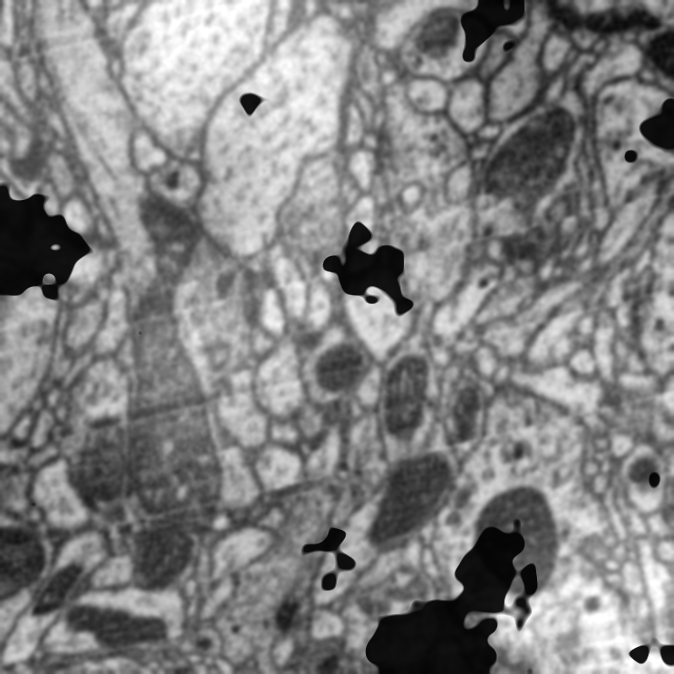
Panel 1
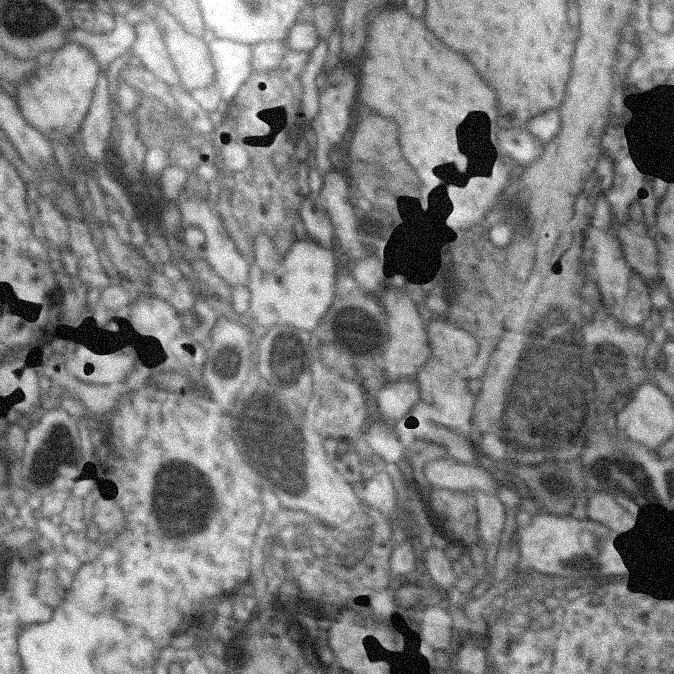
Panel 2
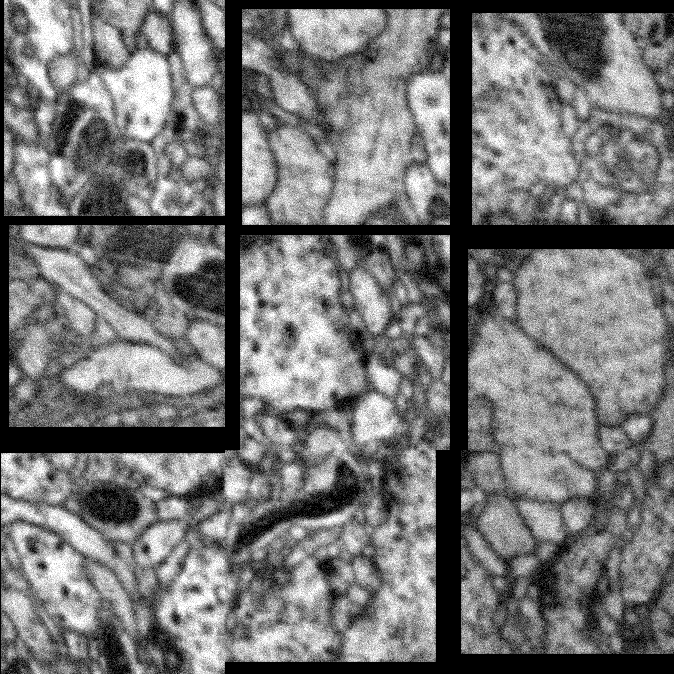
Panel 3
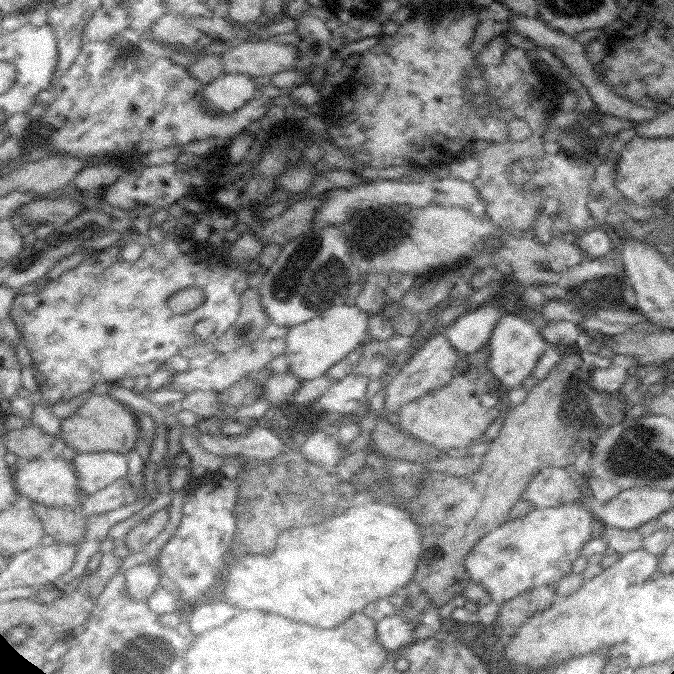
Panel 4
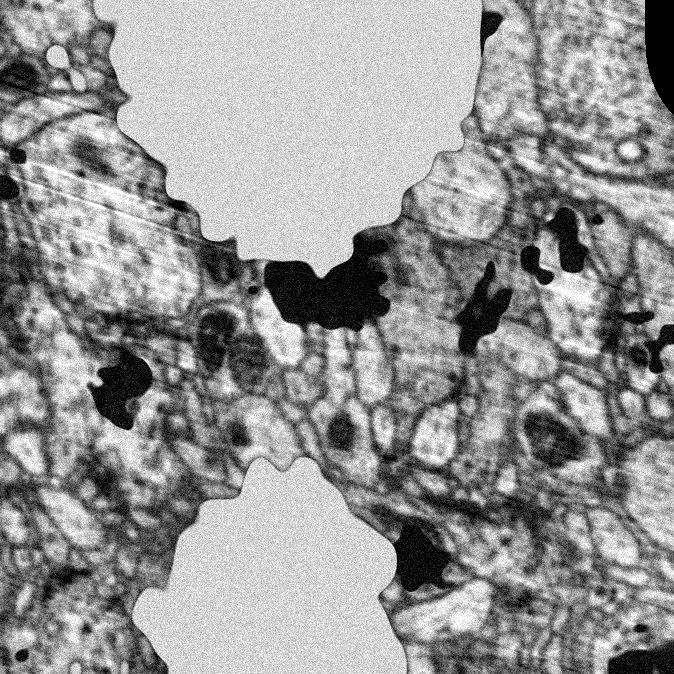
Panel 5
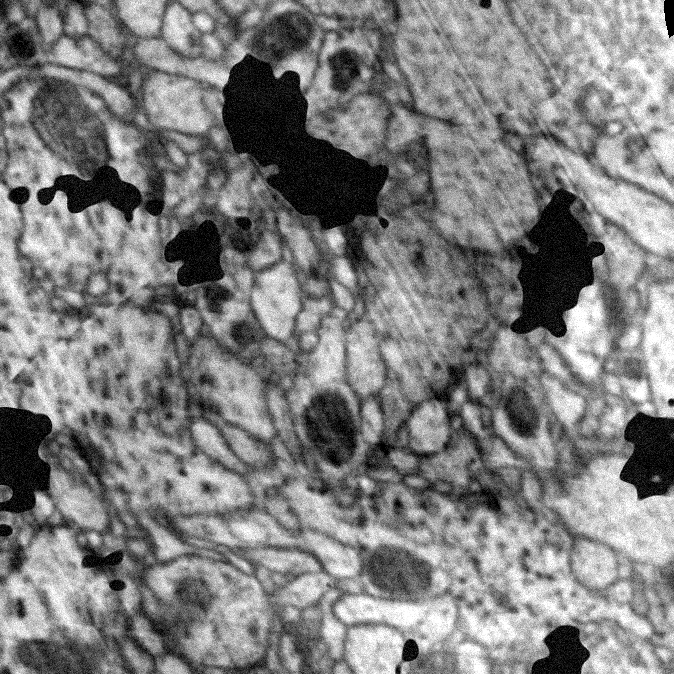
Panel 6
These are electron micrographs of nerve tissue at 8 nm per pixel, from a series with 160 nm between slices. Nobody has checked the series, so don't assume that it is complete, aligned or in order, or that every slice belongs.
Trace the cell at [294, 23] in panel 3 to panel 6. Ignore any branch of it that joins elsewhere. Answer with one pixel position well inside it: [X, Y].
[485, 202]

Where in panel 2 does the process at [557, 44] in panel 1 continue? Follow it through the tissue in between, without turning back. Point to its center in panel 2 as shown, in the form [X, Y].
[149, 46]

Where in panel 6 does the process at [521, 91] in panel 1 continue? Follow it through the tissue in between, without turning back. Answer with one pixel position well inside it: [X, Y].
[173, 102]

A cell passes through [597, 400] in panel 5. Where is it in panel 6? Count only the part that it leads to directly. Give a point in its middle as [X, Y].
[568, 409]

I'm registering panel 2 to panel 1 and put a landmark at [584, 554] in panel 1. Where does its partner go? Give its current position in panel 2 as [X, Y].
[114, 523]

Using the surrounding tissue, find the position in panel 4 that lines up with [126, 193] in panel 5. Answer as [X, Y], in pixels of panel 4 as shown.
[123, 339]

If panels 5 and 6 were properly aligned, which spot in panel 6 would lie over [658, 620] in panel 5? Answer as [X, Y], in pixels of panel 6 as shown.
[630, 633]

